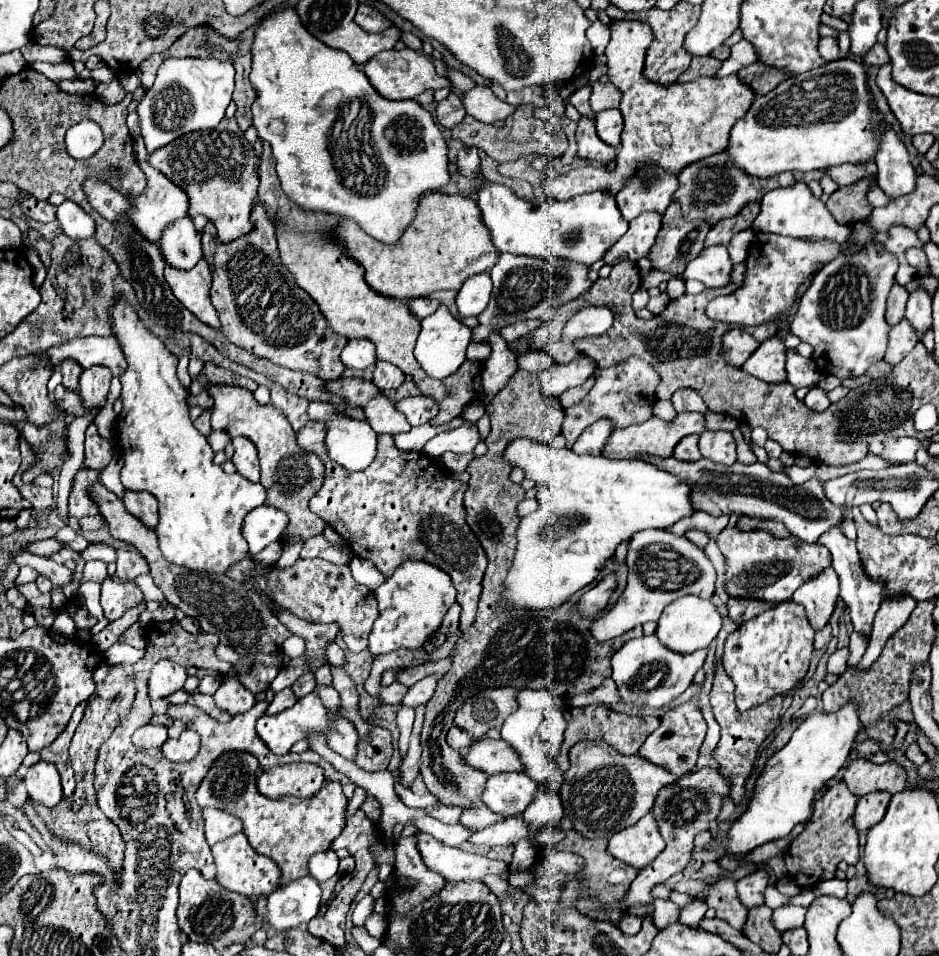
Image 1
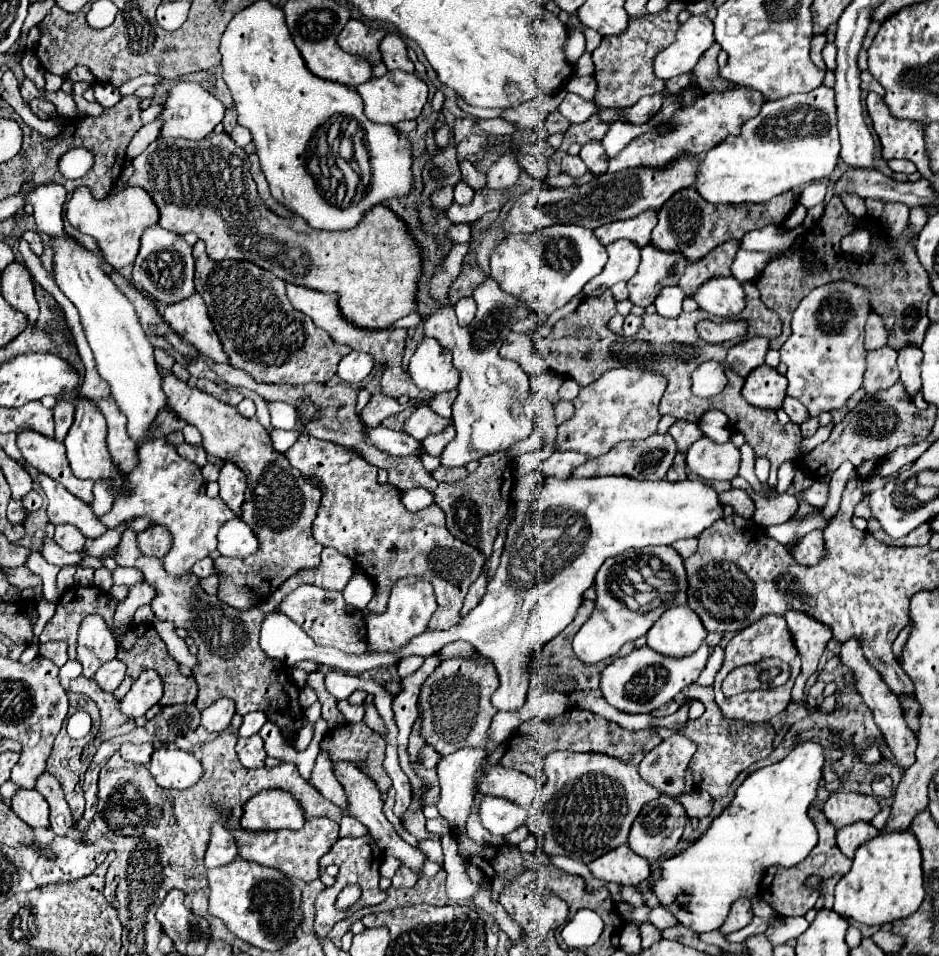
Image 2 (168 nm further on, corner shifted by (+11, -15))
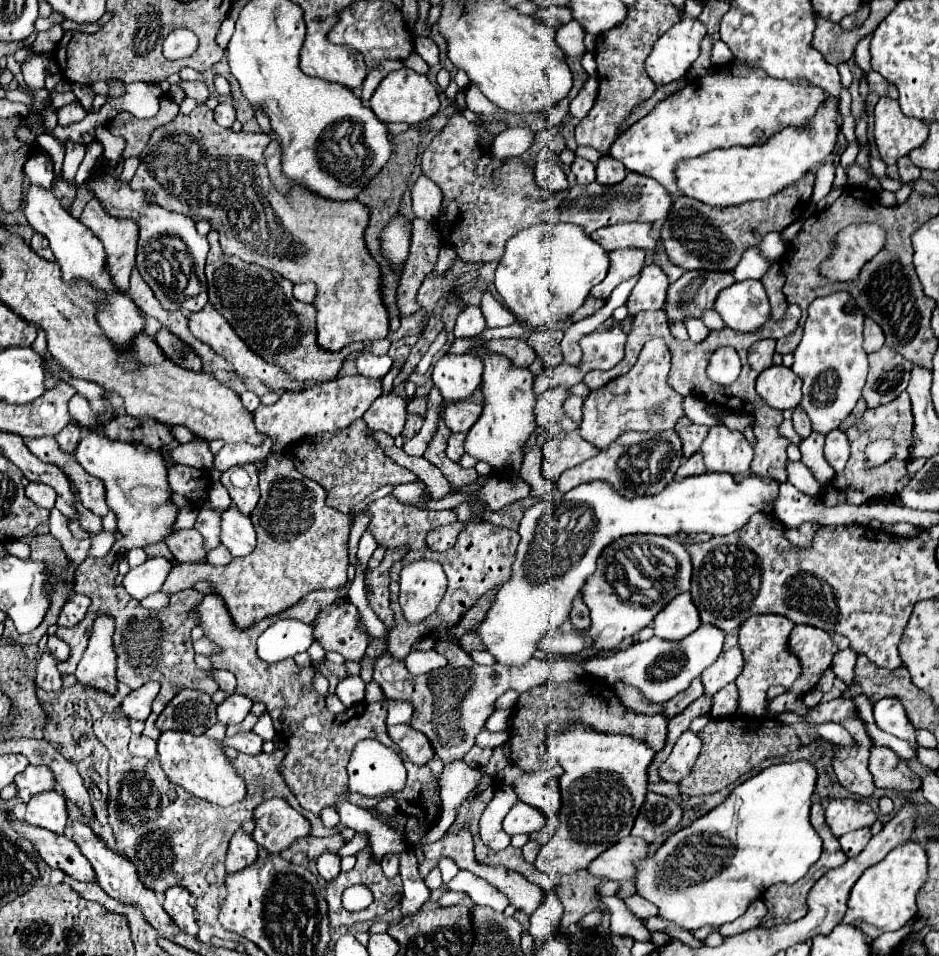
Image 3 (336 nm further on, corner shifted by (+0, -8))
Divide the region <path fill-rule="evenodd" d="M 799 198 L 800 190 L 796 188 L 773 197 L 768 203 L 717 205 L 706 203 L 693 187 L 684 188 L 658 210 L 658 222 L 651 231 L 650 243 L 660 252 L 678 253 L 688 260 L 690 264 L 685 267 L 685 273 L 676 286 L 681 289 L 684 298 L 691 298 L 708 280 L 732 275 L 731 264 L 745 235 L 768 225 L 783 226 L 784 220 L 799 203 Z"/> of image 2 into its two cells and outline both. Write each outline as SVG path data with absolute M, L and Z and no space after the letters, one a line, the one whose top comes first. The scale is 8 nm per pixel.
M693 187L671 196L661 210L658 210L658 222L651 231L650 243L660 252L678 253L685 256L689 263L698 263L705 259L711 251L727 241L738 243L753 230L768 227L768 225L783 226L784 220L799 203L800 190L796 188L784 195L773 197L768 203L744 203L739 205L722 205L706 203L698 196Z
M727 241L711 251L705 259L698 260L698 263L687 264L685 273L682 273L676 285L681 289L684 298L694 296L703 284L708 283L708 280L732 275L731 264L739 248L740 243Z

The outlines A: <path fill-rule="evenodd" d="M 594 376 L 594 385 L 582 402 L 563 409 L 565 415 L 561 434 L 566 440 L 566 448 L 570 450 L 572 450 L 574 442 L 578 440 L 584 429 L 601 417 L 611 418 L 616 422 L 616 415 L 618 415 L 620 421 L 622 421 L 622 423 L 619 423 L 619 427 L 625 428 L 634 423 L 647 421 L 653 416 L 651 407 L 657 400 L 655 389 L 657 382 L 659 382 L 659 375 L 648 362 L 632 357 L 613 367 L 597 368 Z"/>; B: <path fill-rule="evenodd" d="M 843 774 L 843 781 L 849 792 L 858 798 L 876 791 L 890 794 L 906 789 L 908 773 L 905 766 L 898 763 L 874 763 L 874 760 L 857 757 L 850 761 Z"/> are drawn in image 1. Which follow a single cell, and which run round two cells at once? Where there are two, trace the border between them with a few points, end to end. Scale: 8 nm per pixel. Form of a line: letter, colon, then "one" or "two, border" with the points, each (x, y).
A: one
B: one

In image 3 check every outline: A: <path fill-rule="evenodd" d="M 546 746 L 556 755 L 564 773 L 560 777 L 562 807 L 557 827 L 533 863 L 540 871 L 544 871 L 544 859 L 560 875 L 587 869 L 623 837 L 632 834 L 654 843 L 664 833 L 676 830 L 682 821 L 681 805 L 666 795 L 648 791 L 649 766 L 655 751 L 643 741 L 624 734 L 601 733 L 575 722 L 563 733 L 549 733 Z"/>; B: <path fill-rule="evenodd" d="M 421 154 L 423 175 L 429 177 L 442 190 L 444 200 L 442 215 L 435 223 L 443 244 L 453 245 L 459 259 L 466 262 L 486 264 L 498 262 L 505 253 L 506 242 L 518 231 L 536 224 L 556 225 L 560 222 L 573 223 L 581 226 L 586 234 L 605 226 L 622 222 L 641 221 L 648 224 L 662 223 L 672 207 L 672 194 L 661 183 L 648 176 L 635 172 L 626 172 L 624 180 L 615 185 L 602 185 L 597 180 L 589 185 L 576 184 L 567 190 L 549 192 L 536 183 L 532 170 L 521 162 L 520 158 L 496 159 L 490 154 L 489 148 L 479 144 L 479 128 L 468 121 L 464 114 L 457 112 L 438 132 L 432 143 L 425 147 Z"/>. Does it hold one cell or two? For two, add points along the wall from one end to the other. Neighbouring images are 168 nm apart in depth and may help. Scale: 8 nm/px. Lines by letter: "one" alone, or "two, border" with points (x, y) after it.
A: two, border (648, 791), (636, 814), (631, 833)
B: one

